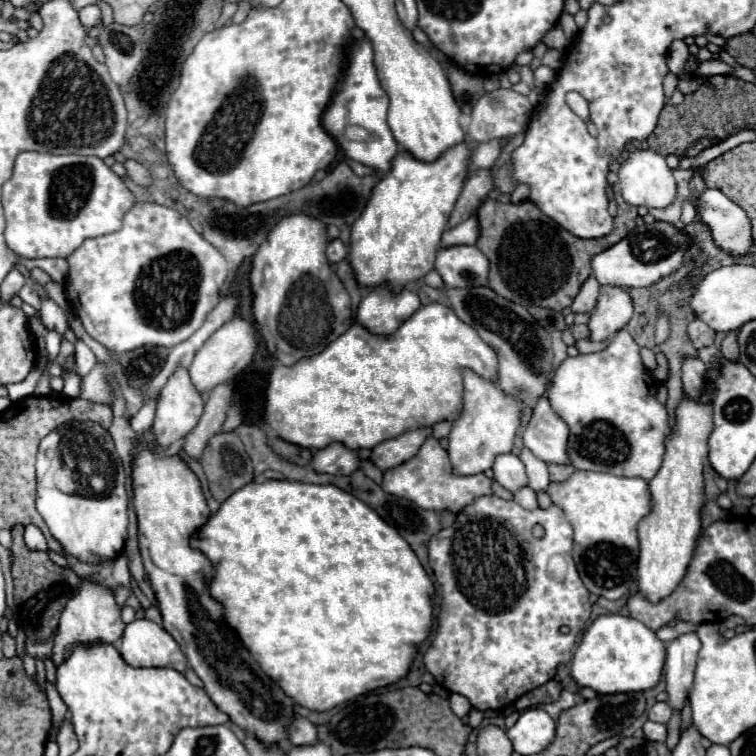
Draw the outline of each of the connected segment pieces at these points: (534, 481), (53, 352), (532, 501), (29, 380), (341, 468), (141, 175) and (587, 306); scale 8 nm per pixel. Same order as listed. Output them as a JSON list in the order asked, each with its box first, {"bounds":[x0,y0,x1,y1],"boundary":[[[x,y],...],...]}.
[{"bounds":[521,448,549,492],"boundary":[[[523,448],[521,452],[521,462],[525,464],[525,472],[527,472],[527,480],[529,486],[537,492],[537,490],[545,490],[549,486],[549,472],[547,472],[547,464],[541,462],[537,456],[533,456],[527,448]]]},{"bounds":[47,330,61,360],"boundary":[[[49,330],[47,332],[47,354],[49,354],[49,358],[53,360],[57,354],[59,354],[59,344],[61,344],[61,336],[55,332],[55,330]]]},{"bounds":[513,486,539,510],"boundary":[[[523,486],[521,490],[515,490],[515,492],[513,492],[513,500],[515,500],[517,504],[521,504],[523,508],[527,508],[527,510],[539,508],[539,506],[537,506],[537,496],[535,496],[533,490],[529,490],[529,486]]]},{"bounds":[5,362,45,402],"boundary":[[[39,362],[37,364],[37,368],[23,380],[23,382],[19,382],[19,384],[9,384],[9,386],[5,386],[7,388],[7,392],[11,394],[9,398],[13,400],[13,402],[17,402],[17,400],[21,400],[21,398],[27,398],[27,396],[31,396],[33,394],[33,390],[35,390],[35,386],[37,386],[37,382],[39,382],[39,378],[41,378],[41,370],[43,370],[43,364],[45,362]]]},{"bounds":[311,442,361,474],"boundary":[[[333,442],[327,448],[321,448],[313,454],[311,466],[317,472],[325,474],[351,474],[359,468],[361,460],[357,456],[357,450],[349,450],[347,446]]]},{"bounds":[125,160,151,186],"boundary":[[[125,160],[125,170],[127,170],[127,176],[135,182],[135,184],[139,184],[139,186],[149,186],[151,184],[151,174],[149,174],[149,170],[143,166],[143,164],[139,164],[137,160]]]},{"bounds":[571,276,601,314],"boundary":[[[589,276],[587,282],[581,286],[577,298],[573,300],[571,310],[573,310],[575,314],[577,314],[577,312],[591,312],[591,310],[595,308],[595,304],[597,304],[599,290],[601,290],[601,286],[599,286],[597,278],[595,278],[595,276]]]}]

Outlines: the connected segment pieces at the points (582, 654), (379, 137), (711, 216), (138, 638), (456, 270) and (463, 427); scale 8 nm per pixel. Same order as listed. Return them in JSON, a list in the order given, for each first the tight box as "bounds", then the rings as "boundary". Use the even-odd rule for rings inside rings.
[{"bounds":[569,614,665,694],"boundary":[[[605,614],[591,622],[569,662],[577,686],[593,688],[597,694],[641,692],[657,686],[665,664],[665,644],[643,622],[631,616]]]},{"bounds":[323,40,399,172],"boundary":[[[361,40],[355,42],[353,48],[349,48],[347,52],[349,64],[345,68],[345,76],[343,76],[343,88],[335,94],[333,102],[329,104],[325,116],[323,116],[323,126],[325,130],[339,142],[339,146],[343,148],[343,152],[355,160],[361,162],[365,166],[371,166],[375,170],[387,172],[391,166],[393,156],[399,152],[399,146],[387,126],[387,106],[389,106],[389,98],[385,94],[385,90],[381,88],[377,74],[375,74],[375,66],[373,66],[373,48],[369,40]],[[351,126],[361,126],[369,132],[369,140],[349,140],[347,138],[347,130]]]},{"bounds":[697,190,751,256],"boundary":[[[703,190],[697,196],[697,214],[709,224],[715,244],[733,256],[747,254],[751,238],[751,222],[741,206],[731,202],[719,190]]]},{"bounds":[119,618,187,674],"boundary":[[[147,618],[127,624],[119,644],[119,652],[125,662],[135,668],[171,666],[181,674],[185,674],[187,670],[187,658],[173,636],[163,630],[163,626]]]},{"bounds":[435,246,489,288],"boundary":[[[449,246],[437,252],[435,270],[449,288],[487,286],[489,262],[477,246]]]},{"bounds":[447,370,525,476],"boundary":[[[463,370],[463,388],[463,406],[447,436],[447,454],[453,474],[471,476],[489,470],[497,454],[511,452],[515,432],[521,426],[521,410],[525,404],[517,396],[505,394],[495,382],[477,376],[473,370]]]}]

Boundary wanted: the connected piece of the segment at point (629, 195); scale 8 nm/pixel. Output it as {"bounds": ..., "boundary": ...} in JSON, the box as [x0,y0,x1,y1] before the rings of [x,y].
{"bounds":[617,148,677,208],"boundary":[[[647,148],[647,150],[631,150],[623,160],[621,168],[617,172],[619,184],[621,184],[621,194],[623,198],[633,204],[633,206],[647,206],[647,208],[665,208],[675,200],[677,194],[677,184],[673,180],[671,168],[665,164],[665,158]]]}

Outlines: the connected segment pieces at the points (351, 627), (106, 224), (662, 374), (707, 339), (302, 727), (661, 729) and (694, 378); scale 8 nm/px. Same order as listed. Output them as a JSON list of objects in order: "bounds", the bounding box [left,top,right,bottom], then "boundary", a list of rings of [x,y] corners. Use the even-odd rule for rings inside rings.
[{"bounds":[191,480,433,712],"boundary":[[[265,480],[261,484],[249,482],[241,490],[233,492],[221,504],[221,508],[197,530],[195,538],[191,538],[191,546],[203,552],[213,564],[215,574],[209,584],[209,594],[223,606],[225,622],[239,634],[243,646],[249,650],[249,654],[253,654],[261,670],[265,670],[265,674],[269,674],[269,678],[273,678],[273,682],[277,682],[281,690],[285,690],[285,694],[289,694],[289,698],[293,698],[303,708],[325,712],[365,692],[397,682],[409,672],[415,658],[415,646],[427,638],[431,628],[433,582],[429,580],[415,552],[397,534],[397,530],[393,530],[393,526],[377,516],[375,510],[333,484],[305,484],[291,480]]]},{"bounds":[3,152,135,258],"boundary":[[[21,152],[15,158],[13,176],[3,186],[3,208],[5,208],[5,240],[7,246],[23,258],[67,258],[87,238],[103,236],[121,230],[125,212],[135,204],[133,194],[127,190],[123,180],[103,164],[97,156],[79,154],[45,154],[45,152]]]},{"bounds":[651,352,667,384],"boundary":[[[659,352],[657,354],[657,368],[651,372],[651,376],[659,382],[659,384],[663,384],[665,380],[667,380],[667,358]]]},{"bounds":[687,318,715,350],"boundary":[[[697,318],[687,324],[687,334],[689,334],[689,340],[693,342],[693,346],[697,350],[701,350],[705,346],[711,346],[715,342],[715,330],[709,328],[705,322],[701,322]]]},{"bounds":[289,718,317,746],"boundary":[[[295,718],[289,726],[289,742],[295,746],[315,744],[317,742],[317,728],[307,718]]]},{"bounds":[643,720,667,742],"boundary":[[[651,720],[643,724],[643,732],[645,732],[645,738],[651,742],[665,742],[667,738],[667,726],[659,722],[651,722]]]},{"bounds":[683,358,707,398],"boundary":[[[683,358],[683,388],[685,394],[697,398],[701,396],[707,382],[707,366],[699,358]]]}]

